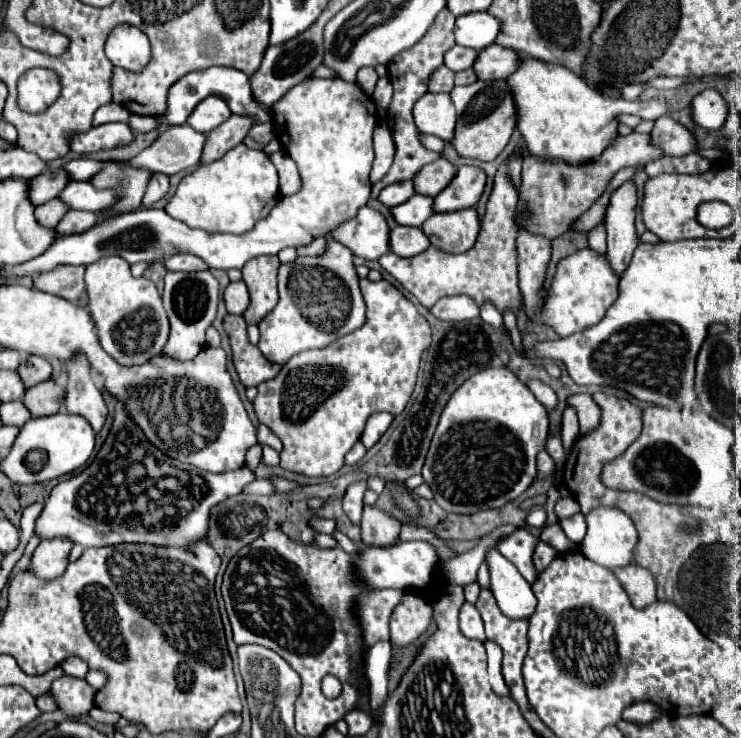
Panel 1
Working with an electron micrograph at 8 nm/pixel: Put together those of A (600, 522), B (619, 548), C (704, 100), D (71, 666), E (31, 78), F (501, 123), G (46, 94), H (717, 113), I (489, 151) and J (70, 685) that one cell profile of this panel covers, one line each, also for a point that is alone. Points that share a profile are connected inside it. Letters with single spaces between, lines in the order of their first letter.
A B
C H
D
E G
F I
J

